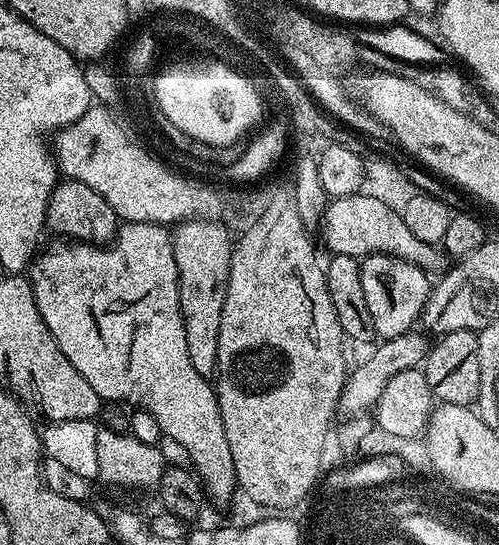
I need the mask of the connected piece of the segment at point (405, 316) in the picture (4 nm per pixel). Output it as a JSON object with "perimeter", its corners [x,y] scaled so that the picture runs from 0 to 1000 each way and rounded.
{"perimeter":[[[739,466],[723,479],[721,497],[725,530],[733,541],[733,560],[741,563],[741,582],[749,587],[756,622],[806,617],[844,589],[868,519],[858,517],[860,505],[840,488],[826,488],[774,466]]]}

